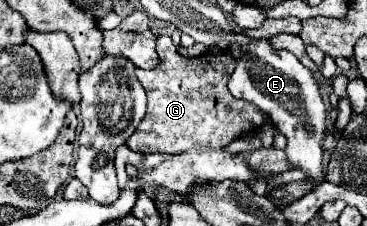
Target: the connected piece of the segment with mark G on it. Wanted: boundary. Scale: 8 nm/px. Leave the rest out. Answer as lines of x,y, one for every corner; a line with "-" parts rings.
169,35
157,39
157,51
161,65
151,71
137,71
149,105
139,129
127,139
129,149
137,153
185,153
193,147
221,149
263,123
263,113
255,105
231,97
227,89
229,73
235,69
235,61
229,53
187,59
175,51

